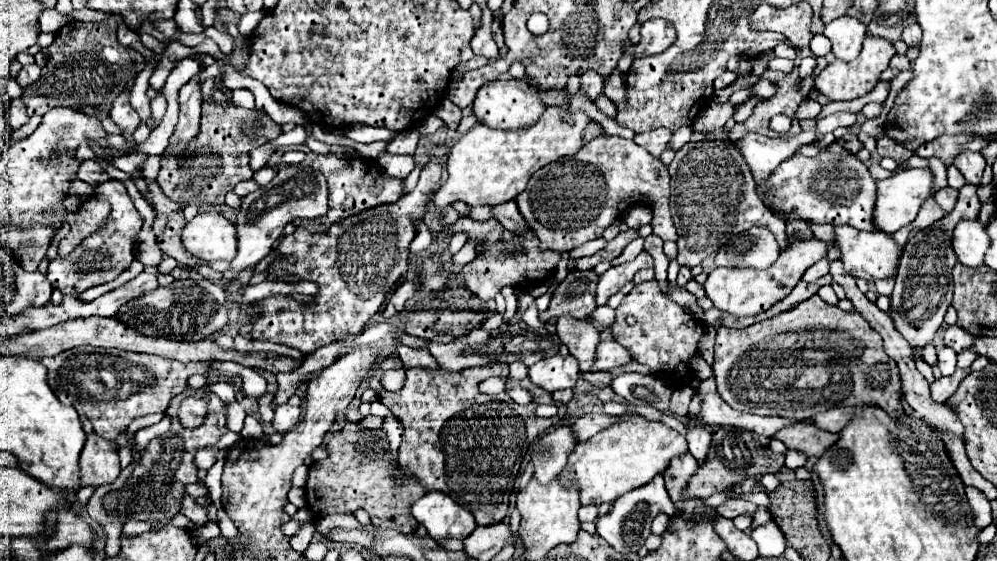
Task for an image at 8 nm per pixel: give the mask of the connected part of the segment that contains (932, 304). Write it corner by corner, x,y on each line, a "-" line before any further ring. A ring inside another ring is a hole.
961,187
959,199
955,209
943,217
941,221
933,223
929,229
917,231
909,237
903,247
903,257
899,263
899,273
895,279
895,289
891,295
891,313
895,329
907,339
913,349
913,359
917,369
931,381
931,367
921,359
921,349
933,341
937,329
943,323
945,311
951,305
953,297
953,283
951,283
951,269
957,263
957,257
951,247
951,231
963,219
977,219
981,211
981,203
977,199
977,187

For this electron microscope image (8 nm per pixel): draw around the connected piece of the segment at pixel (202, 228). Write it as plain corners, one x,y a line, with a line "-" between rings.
205,211
185,225
183,245
203,261
233,261
237,255
237,231
217,211

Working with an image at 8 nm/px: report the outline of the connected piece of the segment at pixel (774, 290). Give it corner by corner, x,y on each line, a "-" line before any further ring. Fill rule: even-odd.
813,237
805,241
791,241
785,249
781,249
779,259
769,269
725,269
717,267
709,273
705,281
707,297
713,301
713,305
721,311
727,311
731,315
759,315
761,311
767,311
777,301
787,297
791,289
799,283
801,275
819,259
827,257
827,243

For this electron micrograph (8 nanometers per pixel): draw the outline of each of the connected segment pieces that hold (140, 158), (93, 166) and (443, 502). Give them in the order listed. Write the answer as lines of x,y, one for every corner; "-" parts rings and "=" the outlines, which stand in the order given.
123,153
121,157
115,157
113,161
109,161
109,165
113,165
115,169
121,169
125,173
135,173
135,167
143,167
143,163
147,161
145,155
141,153
=
87,159
87,161
81,163
77,177
79,177
81,181
93,185
93,187
109,181
109,175
107,175
105,169
101,167
101,163
99,163
99,161
93,161
93,159
=
441,491
425,493
413,503
411,513
435,541
447,537
465,539
477,527
475,517

